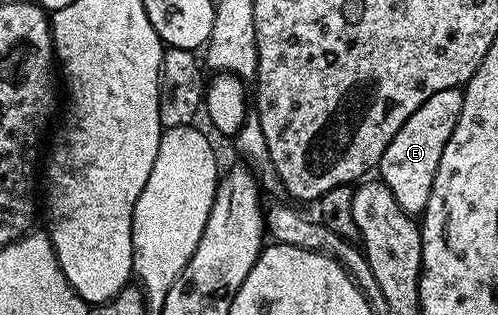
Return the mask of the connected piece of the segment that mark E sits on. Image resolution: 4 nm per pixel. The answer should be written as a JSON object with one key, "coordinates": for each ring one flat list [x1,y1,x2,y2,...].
{"coordinates":[[463,88,438,91,438,95,430,95,406,123,390,139,390,147,382,155,378,166,379,180,398,199,398,207,413,215,423,214,426,203,430,199,430,191,434,183,434,175,438,171,438,159,442,159,442,151,454,131,454,123,458,123,458,115,462,111]]}

